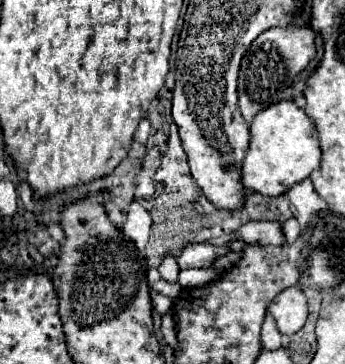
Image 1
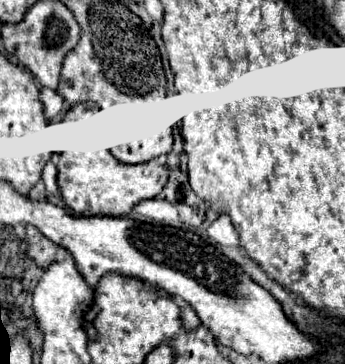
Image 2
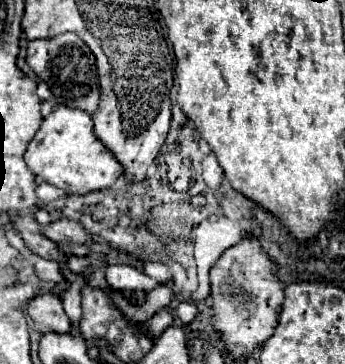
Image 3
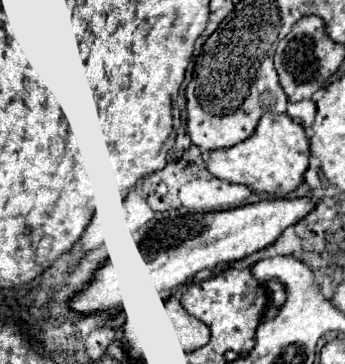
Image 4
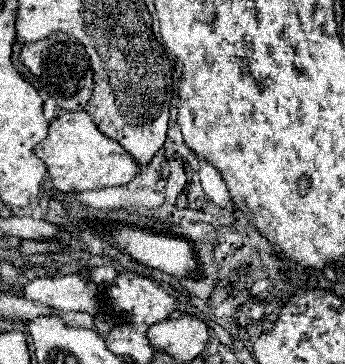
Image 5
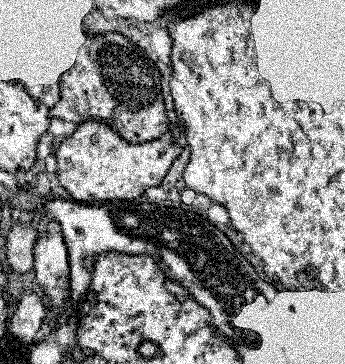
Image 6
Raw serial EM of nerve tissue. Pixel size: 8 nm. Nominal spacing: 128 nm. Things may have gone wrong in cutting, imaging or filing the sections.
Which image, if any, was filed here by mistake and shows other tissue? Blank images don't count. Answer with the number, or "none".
none

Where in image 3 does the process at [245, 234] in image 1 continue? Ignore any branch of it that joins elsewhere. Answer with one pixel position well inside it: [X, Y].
[59, 231]

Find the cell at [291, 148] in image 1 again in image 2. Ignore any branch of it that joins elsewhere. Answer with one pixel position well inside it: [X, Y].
[93, 183]

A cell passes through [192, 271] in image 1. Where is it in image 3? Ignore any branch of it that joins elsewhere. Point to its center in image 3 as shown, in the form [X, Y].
[122, 277]

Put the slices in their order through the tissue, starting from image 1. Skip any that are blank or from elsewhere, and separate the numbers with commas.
1, 3, 5, 4, 2, 6

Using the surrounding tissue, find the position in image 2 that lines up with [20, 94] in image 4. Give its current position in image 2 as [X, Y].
[306, 109]

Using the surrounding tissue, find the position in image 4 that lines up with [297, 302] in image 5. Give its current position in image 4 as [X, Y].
[31, 305]

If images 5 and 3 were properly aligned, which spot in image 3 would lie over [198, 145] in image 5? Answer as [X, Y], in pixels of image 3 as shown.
[198, 145]

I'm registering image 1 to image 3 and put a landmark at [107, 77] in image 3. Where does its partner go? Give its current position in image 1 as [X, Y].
[237, 77]

